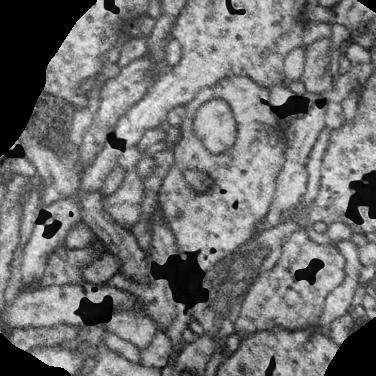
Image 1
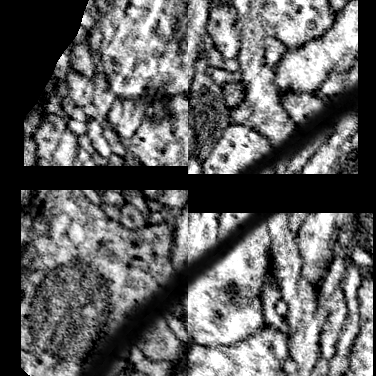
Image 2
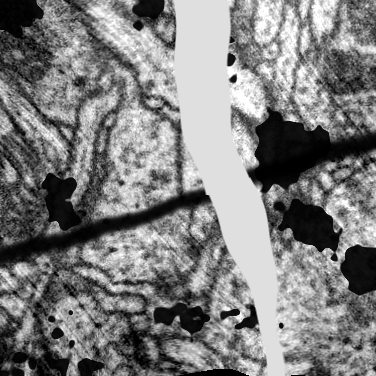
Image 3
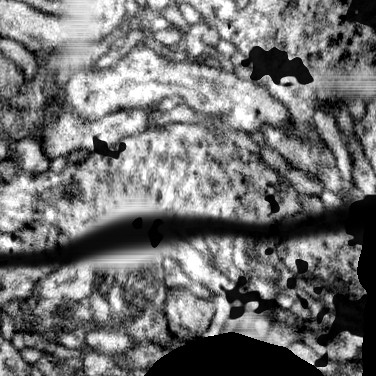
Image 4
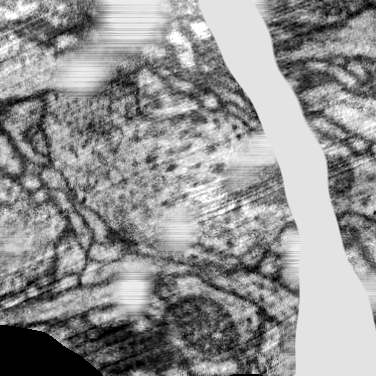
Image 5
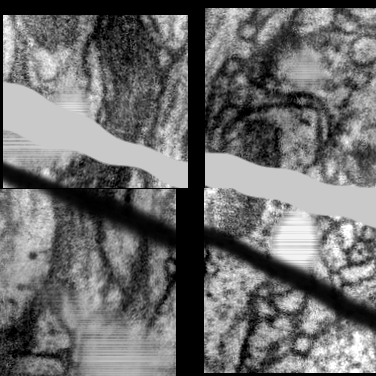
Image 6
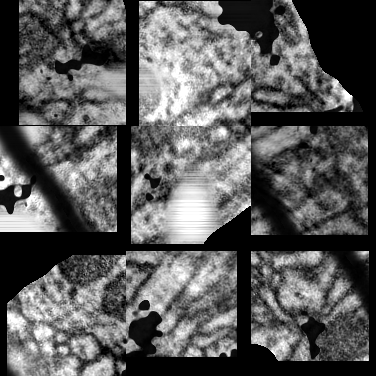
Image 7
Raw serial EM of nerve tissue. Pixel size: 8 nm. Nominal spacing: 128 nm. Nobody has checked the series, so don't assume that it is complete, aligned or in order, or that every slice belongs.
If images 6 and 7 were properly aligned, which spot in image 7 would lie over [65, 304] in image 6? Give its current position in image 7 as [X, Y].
[187, 147]

